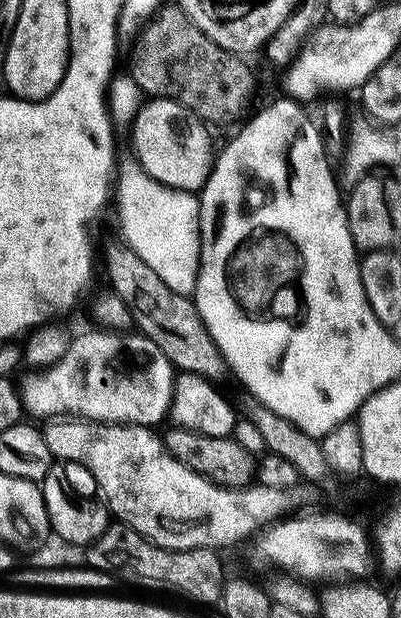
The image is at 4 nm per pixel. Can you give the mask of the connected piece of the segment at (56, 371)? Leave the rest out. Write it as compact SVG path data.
M93 329L79 338L77 335L68 352L64 352L64 360L52 368L27 373L27 378L20 382L23 411L31 419L73 416L92 422L157 427L157 422L170 413L176 377L173 363L151 338L142 333Z

